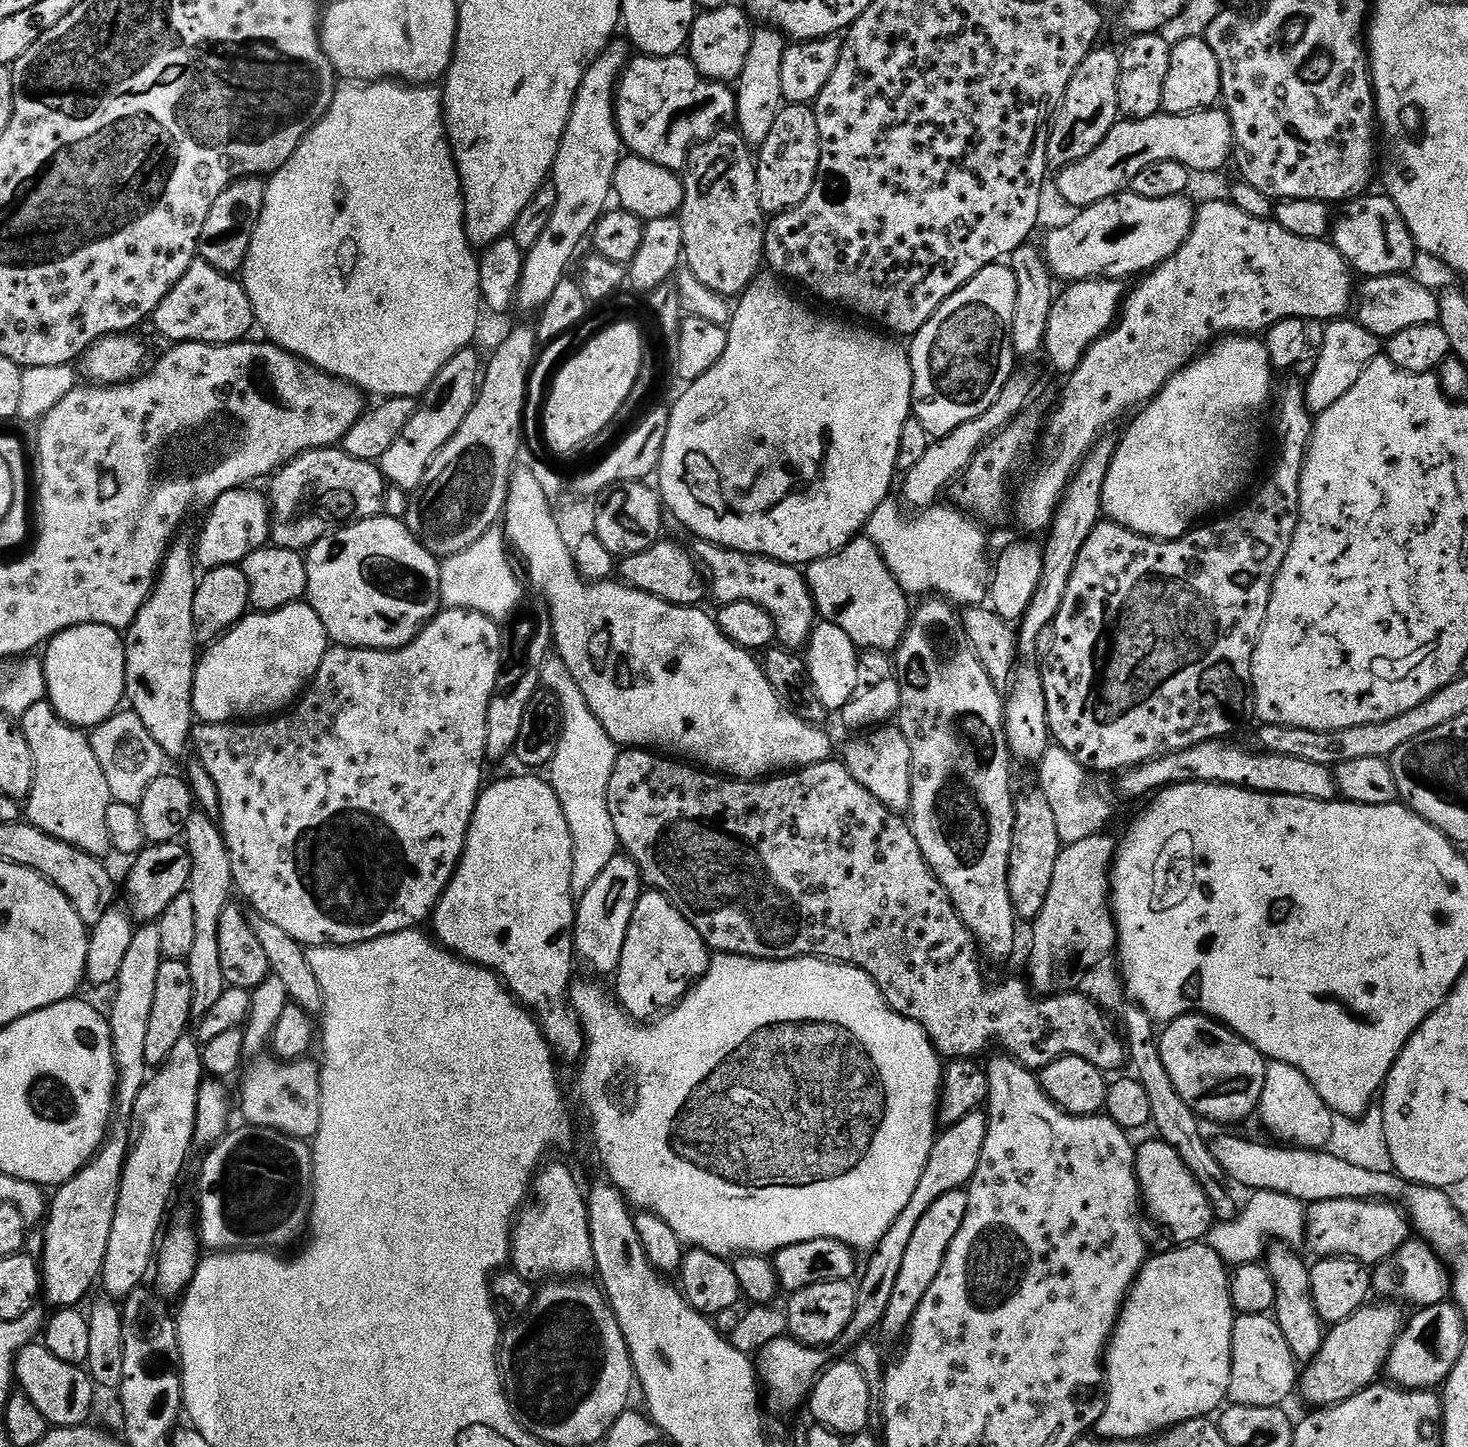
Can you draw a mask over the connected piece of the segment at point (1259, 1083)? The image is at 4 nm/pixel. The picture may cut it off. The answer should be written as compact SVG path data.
M1186 1014L1171 1021L1165 1028L1168 1029L1165 1032L1163 1029L1158 1036L1162 1066L1166 1066L1166 1074L1170 1074L1170 1082L1174 1082L1174 1090L1178 1090L1182 1102L1186 1102L1201 1121L1217 1120L1220 1124L1236 1124L1259 1109L1269 1061L1254 1046L1250 1046L1250 1042L1223 1024L1199 1014Z

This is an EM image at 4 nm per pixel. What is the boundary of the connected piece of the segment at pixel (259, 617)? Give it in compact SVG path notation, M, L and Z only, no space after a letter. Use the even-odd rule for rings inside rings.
M307 602L291 604L285 608L279 608L276 612L249 614L245 616L225 636L220 637L215 644L211 645L205 651L208 652L205 656L203 653L199 657L196 665L196 677L194 678L194 690L192 691L192 711L195 719L205 724L231 724L233 722L252 722L257 718L272 718L277 714L283 713L289 706L297 703L298 697L305 691L306 685L314 679L318 666L322 666L322 658L327 654L329 647L330 641L326 626L322 626L322 618L318 618L316 611Z

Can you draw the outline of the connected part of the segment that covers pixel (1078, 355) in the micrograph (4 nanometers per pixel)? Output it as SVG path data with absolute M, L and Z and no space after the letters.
M1093 278L1091 280L1077 280L1069 283L1068 288L1057 295L1056 301L1052 303L1050 318L1046 322L1046 336L1044 338L1043 355L1048 355L1048 364L1056 372L1071 374L1082 362L1086 350L1099 336L1105 336L1114 327L1120 309L1126 295L1125 285L1119 280L1105 280L1103 278Z

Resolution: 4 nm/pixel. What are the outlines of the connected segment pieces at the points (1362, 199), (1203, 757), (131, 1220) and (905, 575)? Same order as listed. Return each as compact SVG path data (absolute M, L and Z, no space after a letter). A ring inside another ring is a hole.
M1364 194L1352 198L1343 205L1344 208L1335 217L1330 228L1330 236L1346 262L1361 277L1369 276L1399 276L1411 273L1416 264L1418 249L1398 206L1387 194L1372 196Z
M1227 739L1207 740L1198 746L1190 746L1186 750L1178 750L1174 754L1159 756L1157 760L1147 760L1127 769L1119 777L1120 792L1132 800L1140 800L1143 796L1151 797L1174 784L1229 784L1235 788L1245 788L1251 792L1265 792L1275 796L1293 796L1294 798L1310 798L1311 800L1337 799L1336 773L1326 766L1318 766L1315 762L1305 762L1303 758L1286 758L1286 754L1274 754L1263 750L1251 752L1248 748L1239 748L1236 744L1228 744Z
M189 1034L178 1038L178 1042L174 1045L174 1050L170 1050L170 1058L159 1068L155 1069L149 1075L148 1080L142 1086L142 1090L138 1094L138 1098L134 1102L132 1107L132 1114L130 1117L131 1127L134 1129L134 1135L130 1140L130 1147L128 1150L128 1157L124 1163L124 1169L122 1170L122 1182L120 1183L120 1189L118 1190L118 1206L114 1210L114 1226L110 1226L110 1243L106 1246L106 1258L104 1259L104 1265L100 1271L99 1283L104 1284L104 1288L109 1297L112 1298L126 1298L135 1289L141 1287L145 1283L144 1279L149 1279L150 1269L154 1264L154 1257L158 1252L158 1241L162 1236L162 1229L165 1227L166 1219L164 1215L168 1212L168 1203L172 1200L172 1191L176 1188L176 1183L180 1180L180 1175L184 1172L184 1163L188 1160L188 1151L193 1151L194 1145L192 1139L194 1138L194 1118L196 1117L196 1099L198 1098L198 1090L200 1085L204 1083L206 1079L206 1073L204 1070L204 1053L202 1051L202 1045L195 1035Z
M884 500L874 510L868 519L866 535L878 546L878 554L882 554L901 590L912 598L935 594L960 608L983 605L990 596L992 573L985 529L955 506L925 508L917 511L911 520L894 500Z

